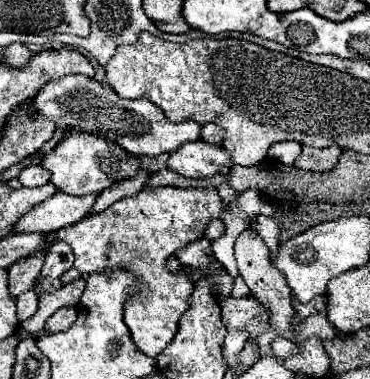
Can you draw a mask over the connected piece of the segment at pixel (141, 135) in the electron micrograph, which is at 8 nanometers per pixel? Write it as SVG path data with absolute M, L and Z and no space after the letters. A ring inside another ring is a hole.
M68 74L54 82L46 82L34 100L34 108L52 118L56 126L66 126L70 130L86 130L92 134L100 134L110 140L110 132L114 132L114 140L134 156L158 156L168 150L176 150L180 144L190 140L200 140L202 126L198 122L170 122L158 106L150 100L124 100L108 86L96 82L88 76Z

